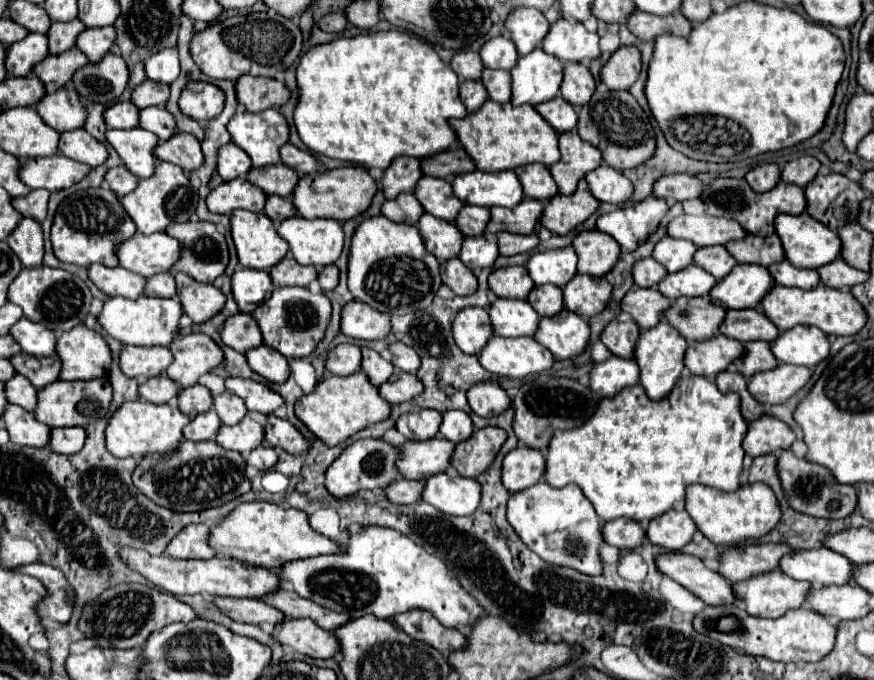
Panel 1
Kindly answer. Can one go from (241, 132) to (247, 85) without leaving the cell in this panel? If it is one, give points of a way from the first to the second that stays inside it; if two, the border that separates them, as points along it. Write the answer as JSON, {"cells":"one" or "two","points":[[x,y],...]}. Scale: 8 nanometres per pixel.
{"cells":"two","points":[[240,108],[255,113],[263,112],[264,110],[269,109],[279,110]]}

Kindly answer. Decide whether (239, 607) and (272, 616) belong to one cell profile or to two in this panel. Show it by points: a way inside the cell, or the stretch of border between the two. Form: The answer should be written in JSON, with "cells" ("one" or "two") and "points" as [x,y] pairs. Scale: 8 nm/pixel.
{"cells":"one","points":[[256,606]]}

